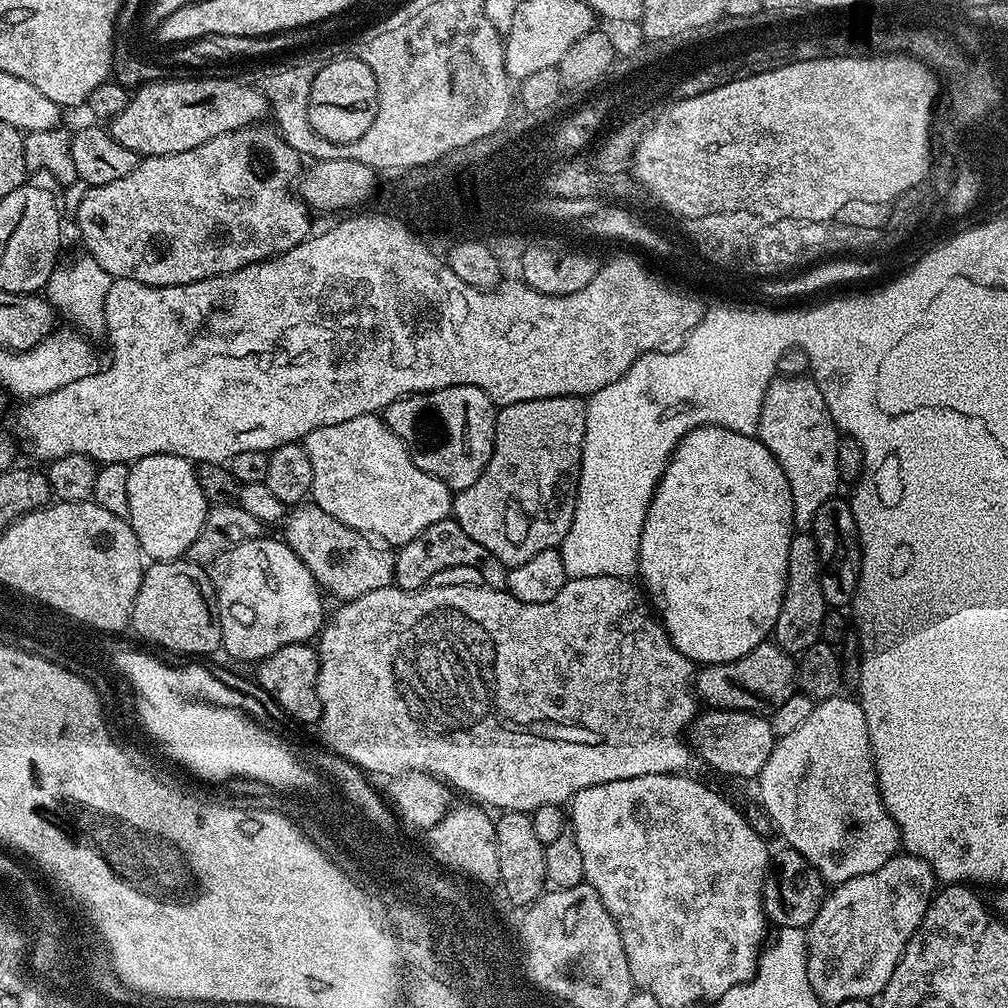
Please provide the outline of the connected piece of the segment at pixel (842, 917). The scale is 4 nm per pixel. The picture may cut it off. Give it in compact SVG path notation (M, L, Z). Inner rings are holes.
M897 854L873 874L852 878L837 885L825 897L814 922L806 929L810 986L814 986L814 994L818 994L824 1005L839 1006L850 998L866 1000L879 997L886 982L890 982L890 974L894 974L910 938L918 930L937 888L936 876L925 860L917 856Z

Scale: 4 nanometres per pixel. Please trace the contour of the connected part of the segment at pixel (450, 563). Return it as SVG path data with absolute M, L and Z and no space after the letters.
M449 518L442 522L434 522L434 526L426 526L418 538L410 542L399 545L395 553L396 565L394 566L395 587L407 592L417 592L419 588L429 587L433 583L435 576L440 576L443 572L448 572L451 568L473 568L481 576L483 587L499 588L501 590L508 587L508 568L486 546L474 542L462 526L458 526L455 518Z

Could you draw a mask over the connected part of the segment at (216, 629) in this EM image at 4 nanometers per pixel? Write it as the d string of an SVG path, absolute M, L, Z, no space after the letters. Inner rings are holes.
M187 558L179 560L157 560L149 563L144 570L144 577L138 586L138 594L134 598L134 606L132 607L132 619L130 621L131 631L136 631L144 640L149 640L152 644L157 644L160 648L165 648L168 652L181 652L182 655L188 656L184 658L202 658L198 656L208 656L211 652L220 652L222 648L222 630L220 629L220 612L216 609L216 587L212 585L212 577L199 564L192 564Z

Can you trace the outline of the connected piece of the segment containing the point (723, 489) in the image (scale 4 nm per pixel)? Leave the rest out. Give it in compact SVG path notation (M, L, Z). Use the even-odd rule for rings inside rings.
M706 425L696 427L680 439L676 449L672 451L672 457L668 459L656 493L652 495L646 522L642 526L638 576L639 579L644 579L643 591L650 597L651 607L658 613L658 619L668 632L670 642L674 642L674 646L687 660L700 666L734 662L742 658L742 654L750 654L754 646L765 643L773 635L778 622L778 610L782 610L782 598L786 590L790 542L794 535L793 514L790 483L787 482L782 467L775 461L770 450L755 435L735 433L734 430L720 428L718 425Z

